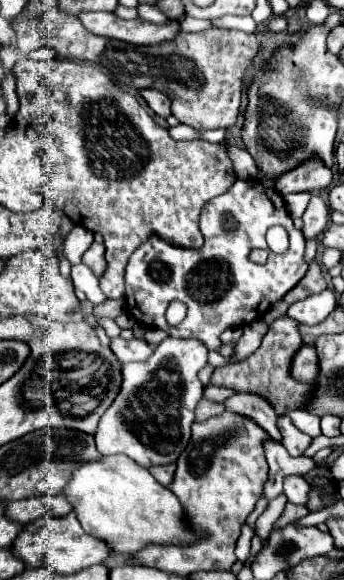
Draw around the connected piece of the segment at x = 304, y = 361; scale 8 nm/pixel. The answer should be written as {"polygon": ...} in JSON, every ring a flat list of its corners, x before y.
{"polygon":[[303,346,299,350,299,354,295,356,295,362,293,362,293,374,299,378,299,380,305,380,305,382,313,382,319,378,319,372,321,372,321,366,319,366,319,356,315,352,313,346]]}

